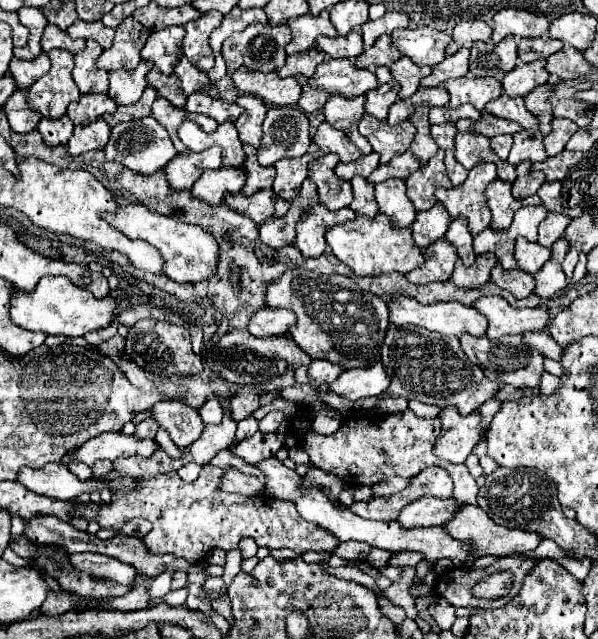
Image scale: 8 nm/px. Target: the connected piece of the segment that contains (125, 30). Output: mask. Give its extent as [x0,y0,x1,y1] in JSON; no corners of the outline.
[98,17,150,73]

